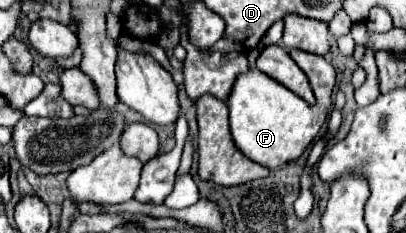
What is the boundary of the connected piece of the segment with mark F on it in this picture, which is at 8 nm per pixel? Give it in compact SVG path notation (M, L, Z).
M294 50L290 52L290 56L306 72L317 104L310 106L300 96L286 90L282 84L276 84L276 80L268 78L264 72L258 70L250 70L238 76L230 98L226 100L230 108L230 130L236 146L252 162L258 162L270 170L294 162L296 158L302 156L308 144L318 136L332 107L331 94L336 83L334 66L326 62L322 56L302 50Z

